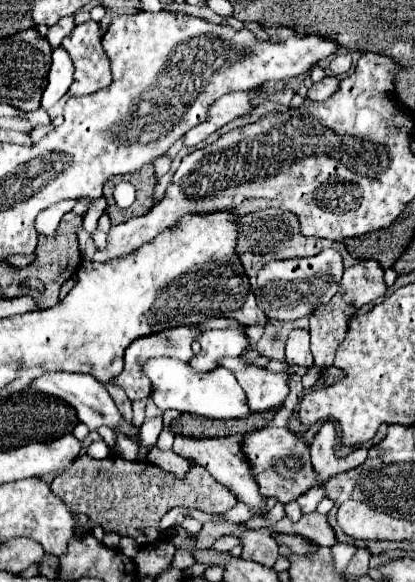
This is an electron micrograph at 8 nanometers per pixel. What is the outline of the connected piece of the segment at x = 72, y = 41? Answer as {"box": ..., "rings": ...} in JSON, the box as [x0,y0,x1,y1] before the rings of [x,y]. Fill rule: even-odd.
{"box":[61,21,111,95],"rings":[[[87,21],[77,25],[63,41],[61,47],[69,53],[75,65],[75,81],[69,89],[71,95],[91,95],[111,83],[109,59],[101,47],[99,23]]]}

